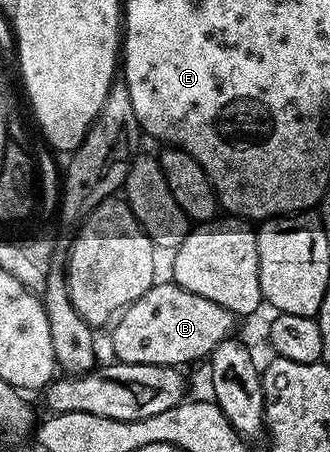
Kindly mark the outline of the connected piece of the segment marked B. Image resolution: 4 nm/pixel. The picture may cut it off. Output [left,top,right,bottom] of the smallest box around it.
[110,283,237,367]

